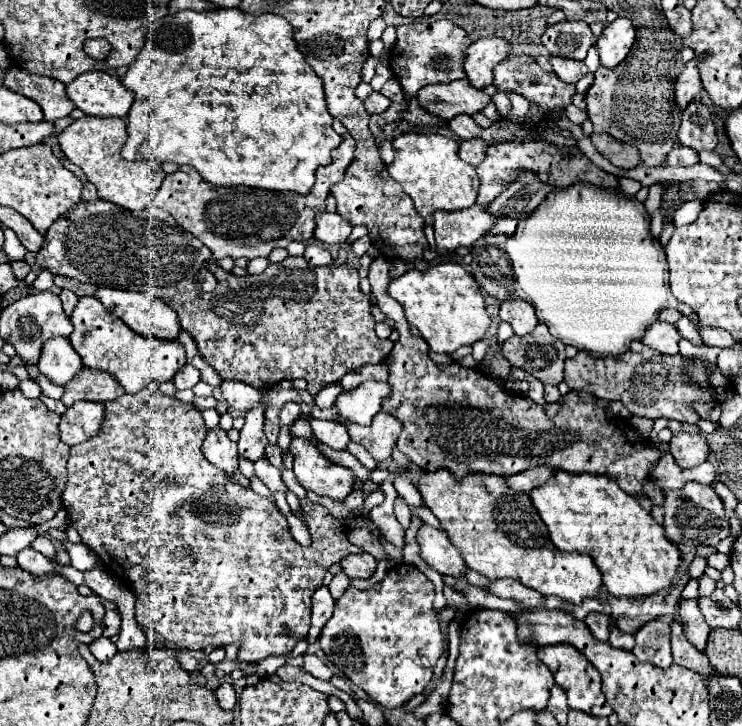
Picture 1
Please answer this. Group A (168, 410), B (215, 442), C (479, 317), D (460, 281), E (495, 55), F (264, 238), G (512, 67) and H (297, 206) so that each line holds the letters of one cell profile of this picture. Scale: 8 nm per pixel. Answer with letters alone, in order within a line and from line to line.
A
B
C D
E
F H
G

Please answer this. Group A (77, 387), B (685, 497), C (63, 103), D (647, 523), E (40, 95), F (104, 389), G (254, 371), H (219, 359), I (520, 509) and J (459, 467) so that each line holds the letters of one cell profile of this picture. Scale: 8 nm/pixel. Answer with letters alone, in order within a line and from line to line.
A F
B
C E
D
G H
I
J

